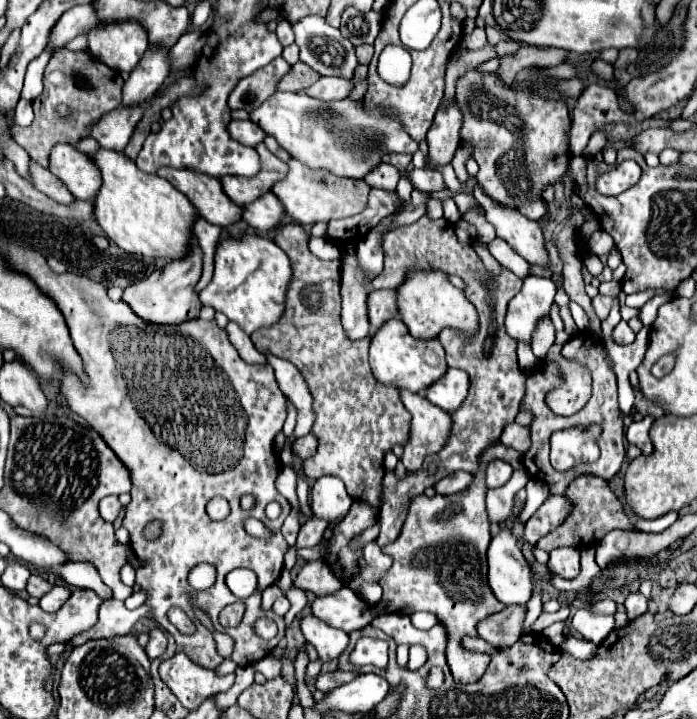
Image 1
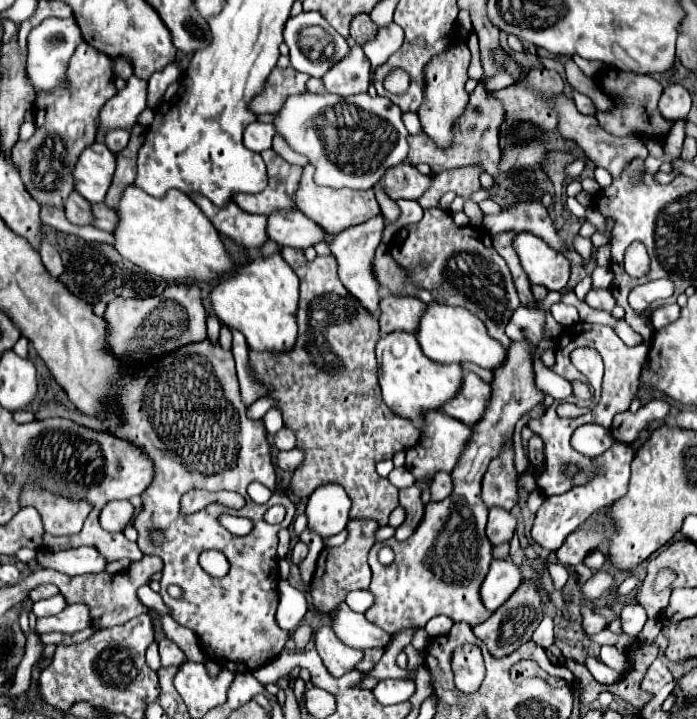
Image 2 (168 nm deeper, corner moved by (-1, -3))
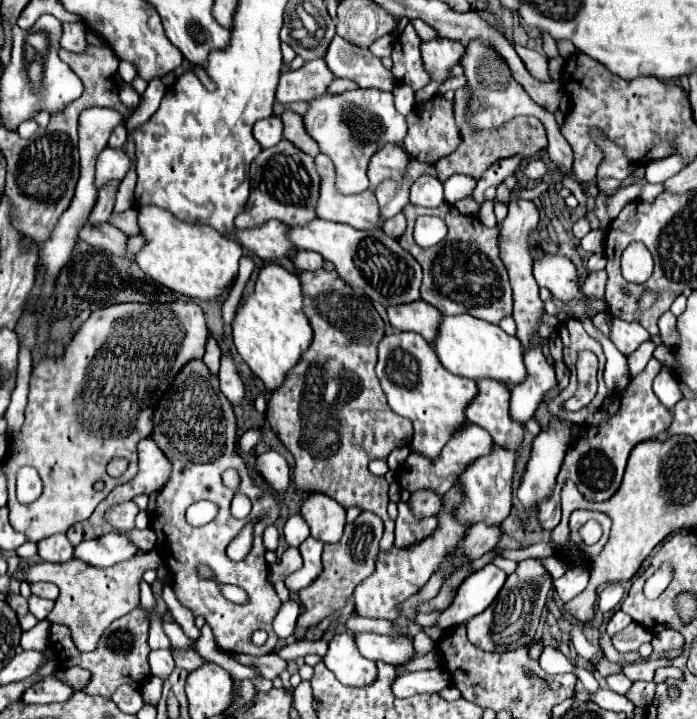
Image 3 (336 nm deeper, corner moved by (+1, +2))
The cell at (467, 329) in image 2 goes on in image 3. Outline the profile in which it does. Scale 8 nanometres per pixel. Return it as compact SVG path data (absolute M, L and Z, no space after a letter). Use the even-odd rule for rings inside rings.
M445 315L439 325L439 335L435 339L435 351L443 367L459 377L469 379L495 379L509 387L519 385L527 379L527 369L523 365L523 345L517 337L507 335L499 325L475 319L471 315Z

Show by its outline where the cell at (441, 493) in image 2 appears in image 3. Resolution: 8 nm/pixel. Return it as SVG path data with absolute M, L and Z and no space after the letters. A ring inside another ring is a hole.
M417 491L409 497L407 505L415 517L433 517L441 511L441 497L433 491Z

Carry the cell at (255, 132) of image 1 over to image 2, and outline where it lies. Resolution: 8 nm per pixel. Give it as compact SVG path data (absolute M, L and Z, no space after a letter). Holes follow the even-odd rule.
M253 122L245 128L243 132L243 144L253 150L253 152L263 152L267 148L271 148L271 140L275 136L275 128L273 124L261 124L261 122Z

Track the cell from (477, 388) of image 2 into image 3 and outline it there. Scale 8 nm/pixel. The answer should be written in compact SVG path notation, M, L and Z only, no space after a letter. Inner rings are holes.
M491 379L477 381L477 387L479 395L467 407L467 419L489 431L495 445L517 451L523 443L525 427L509 415L509 389Z

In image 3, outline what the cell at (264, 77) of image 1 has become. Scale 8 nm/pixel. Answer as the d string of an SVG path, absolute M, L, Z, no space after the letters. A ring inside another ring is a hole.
M317 59L317 63L311 63L315 69L309 71L309 79L303 77L303 69L297 71L285 71L281 73L279 87L277 87L277 101L279 103L293 103L293 101L309 101L319 95L327 93L327 83L331 83L335 77L331 75L329 67L323 63L323 59Z

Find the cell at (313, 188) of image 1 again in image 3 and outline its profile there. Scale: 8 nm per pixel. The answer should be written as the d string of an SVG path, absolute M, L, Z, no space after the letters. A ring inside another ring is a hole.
M317 155L317 171L321 175L321 195L317 217L325 221L347 223L355 229L375 229L381 223L379 205L371 189L359 195L343 195L335 187L335 167L327 155Z

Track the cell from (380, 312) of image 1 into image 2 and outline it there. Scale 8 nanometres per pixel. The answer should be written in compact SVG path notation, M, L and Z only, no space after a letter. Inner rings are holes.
M385 296L379 302L381 316L381 336L393 332L393 330L405 330L415 332L417 330L417 318L421 318L421 312L425 310L425 304L419 298L413 296Z

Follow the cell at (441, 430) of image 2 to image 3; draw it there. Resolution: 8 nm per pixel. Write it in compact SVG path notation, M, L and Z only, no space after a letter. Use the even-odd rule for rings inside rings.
M467 425L453 435L453 439L443 447L443 451L437 459L429 459L429 457L423 457L423 455L411 451L407 461L397 471L397 483L401 485L401 489L407 489L409 493L415 493L421 489L431 489L439 497L443 497L457 483L457 479L465 471L465 467L471 465L475 459L489 455L493 451L493 447L495 447L495 443L485 429L479 429L479 425Z

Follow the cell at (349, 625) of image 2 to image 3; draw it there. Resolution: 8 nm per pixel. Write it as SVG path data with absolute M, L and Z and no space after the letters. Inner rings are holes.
M357 633L357 647L363 657L371 661L383 661L395 667L403 667L415 659L413 639L409 637L391 637L377 633Z

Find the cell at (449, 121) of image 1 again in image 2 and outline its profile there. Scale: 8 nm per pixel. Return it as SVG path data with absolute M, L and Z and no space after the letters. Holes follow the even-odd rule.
M451 46L445 54L437 56L435 60L429 62L425 68L425 100L419 108L419 120L423 126L423 132L439 146L439 148L449 148L453 146L455 138L455 124L457 118L465 112L469 104L469 94L465 92L465 82L467 82L467 66L471 62L471 52L467 46Z

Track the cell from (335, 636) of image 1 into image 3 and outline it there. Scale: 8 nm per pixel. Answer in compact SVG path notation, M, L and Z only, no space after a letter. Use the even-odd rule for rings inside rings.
M353 633L335 635L329 641L329 651L323 657L323 663L347 687L367 687L377 677L377 665L359 655Z

